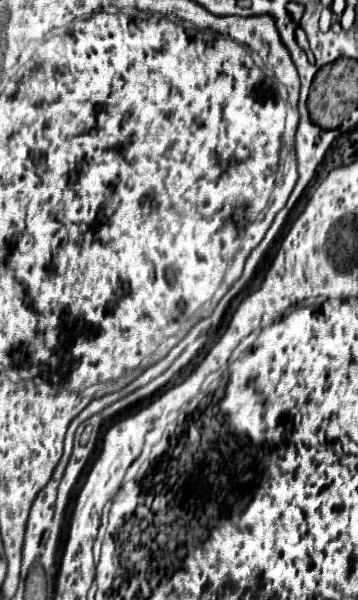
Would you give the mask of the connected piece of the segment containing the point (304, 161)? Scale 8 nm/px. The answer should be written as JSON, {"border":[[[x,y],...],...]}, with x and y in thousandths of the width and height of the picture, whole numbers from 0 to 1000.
{"border":[[[841,140],[841,163],[835,163],[835,213],[830,213],[830,227],[824,227],[824,253],[830,253],[830,283],[835,283],[835,300],[818,313],[818,323],[807,327],[807,337],[796,343],[796,353],[807,353],[818,347],[818,340],[830,337],[830,330],[841,327],[841,320],[852,317],[852,310],[869,303],[869,297],[880,293],[880,283],[891,277],[891,270],[902,267],[908,253],[919,250],[925,237],[953,223],[947,217],[897,217],[880,207],[863,203],[863,187],[852,183],[852,170],[858,170],[858,153],[863,147],[846,153],[846,140]]]}

